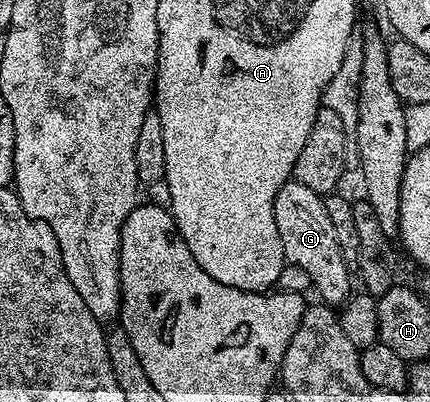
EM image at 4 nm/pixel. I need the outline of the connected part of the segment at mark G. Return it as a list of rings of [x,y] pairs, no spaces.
[[[290,179],[274,199],[274,223],[278,223],[278,239],[284,244],[285,262],[302,267],[302,271],[310,275],[312,289],[320,292],[319,300],[323,304],[343,306],[354,292],[354,273],[342,255],[342,247],[338,247],[330,215],[326,215],[324,197]]]

